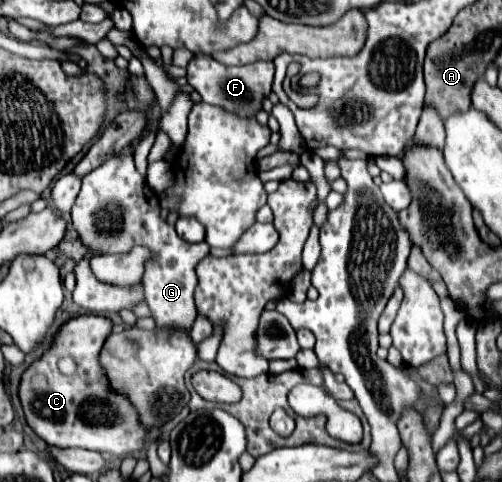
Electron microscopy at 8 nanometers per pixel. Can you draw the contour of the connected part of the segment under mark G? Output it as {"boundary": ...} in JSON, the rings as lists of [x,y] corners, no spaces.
{"boundary":[[[124,147],[120,155],[106,159],[82,179],[82,189],[72,207],[72,225],[78,239],[92,255],[128,253],[136,245],[146,247],[152,253],[152,259],[146,261],[142,275],[144,303],[150,307],[156,325],[184,327],[190,331],[196,317],[196,265],[210,253],[210,247],[206,241],[188,243],[180,239],[176,229],[160,217],[156,193],[136,169],[132,147]]]}

